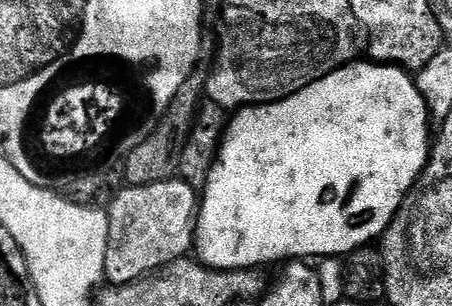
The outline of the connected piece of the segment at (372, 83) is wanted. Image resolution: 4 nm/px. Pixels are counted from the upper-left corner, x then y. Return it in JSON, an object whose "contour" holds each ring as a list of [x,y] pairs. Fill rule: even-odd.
{"contour":[[[351,62],[343,68],[337,68],[332,74],[312,82],[312,86],[304,86],[304,90],[274,104],[256,104],[253,108],[240,108],[229,117],[226,135],[222,137],[222,147],[201,197],[196,221],[196,256],[206,267],[233,272],[254,270],[262,266],[258,264],[274,264],[277,260],[294,262],[299,258],[310,258],[306,256],[342,258],[357,248],[365,248],[371,242],[377,241],[387,226],[394,221],[395,214],[406,201],[406,195],[412,191],[418,177],[430,162],[432,117],[409,71],[377,62],[358,63]]]}

